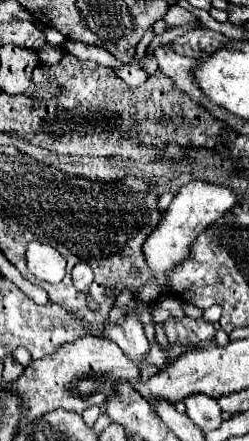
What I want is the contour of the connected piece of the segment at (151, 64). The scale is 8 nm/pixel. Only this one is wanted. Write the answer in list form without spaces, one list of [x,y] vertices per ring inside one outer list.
[[[147,50],[144,55],[138,60],[138,64],[143,68],[149,75],[155,73],[158,69],[158,63],[154,53],[150,56],[147,56]]]

